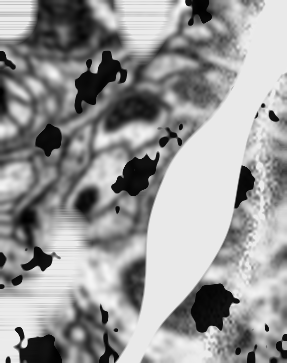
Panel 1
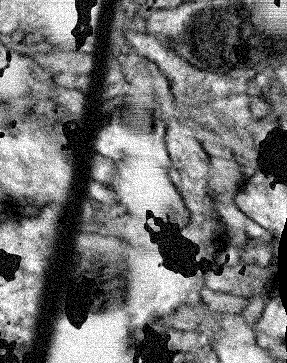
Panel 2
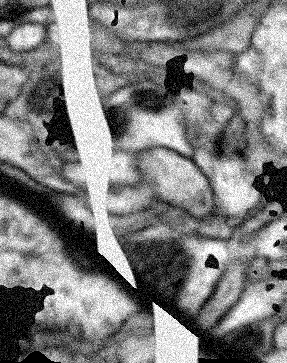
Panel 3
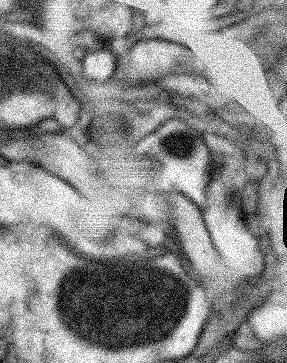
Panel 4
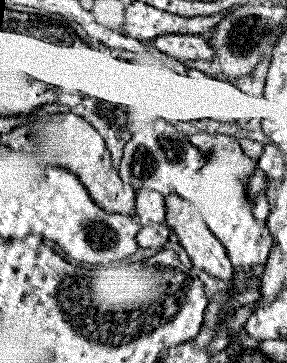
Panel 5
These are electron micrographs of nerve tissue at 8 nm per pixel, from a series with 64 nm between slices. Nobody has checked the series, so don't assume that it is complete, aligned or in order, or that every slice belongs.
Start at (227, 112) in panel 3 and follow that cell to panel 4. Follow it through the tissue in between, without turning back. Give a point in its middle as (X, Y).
(256, 172)

